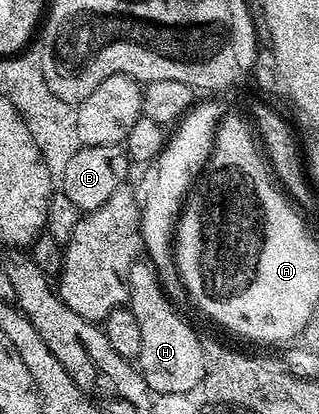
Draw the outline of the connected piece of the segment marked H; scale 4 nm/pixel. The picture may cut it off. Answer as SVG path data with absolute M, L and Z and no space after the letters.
M150 260L136 261L129 271L127 299L129 308L137 319L137 327L141 327L141 351L137 358L137 368L152 394L156 389L183 390L194 385L203 369L199 345L196 345L200 334L178 313L180 310L163 290L159 273Z

